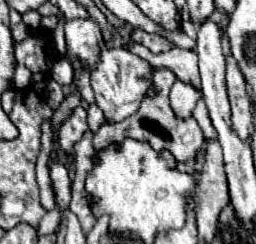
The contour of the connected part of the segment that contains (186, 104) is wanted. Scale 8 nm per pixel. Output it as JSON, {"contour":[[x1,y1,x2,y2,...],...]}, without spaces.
{"contour":[[176,80,170,92,170,100,172,100,172,108,176,108,176,116,190,116,200,98,202,92,182,80]]}

